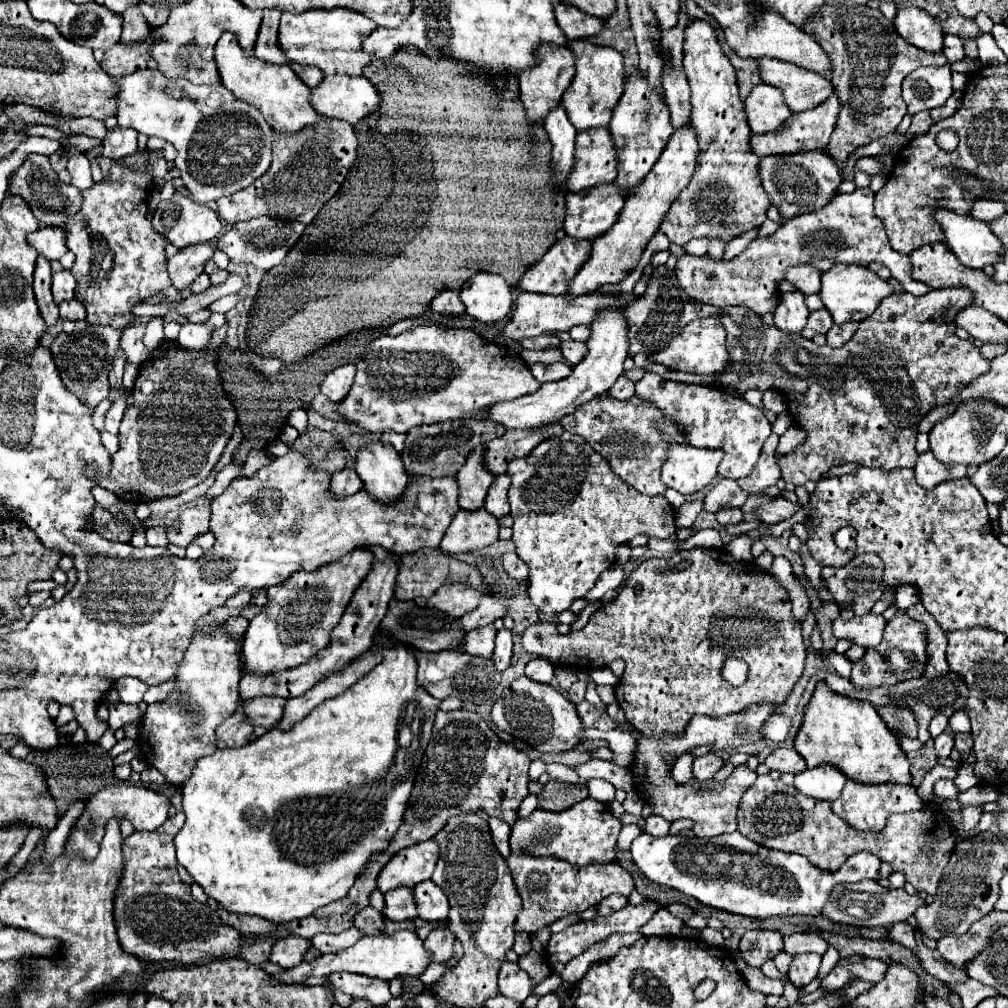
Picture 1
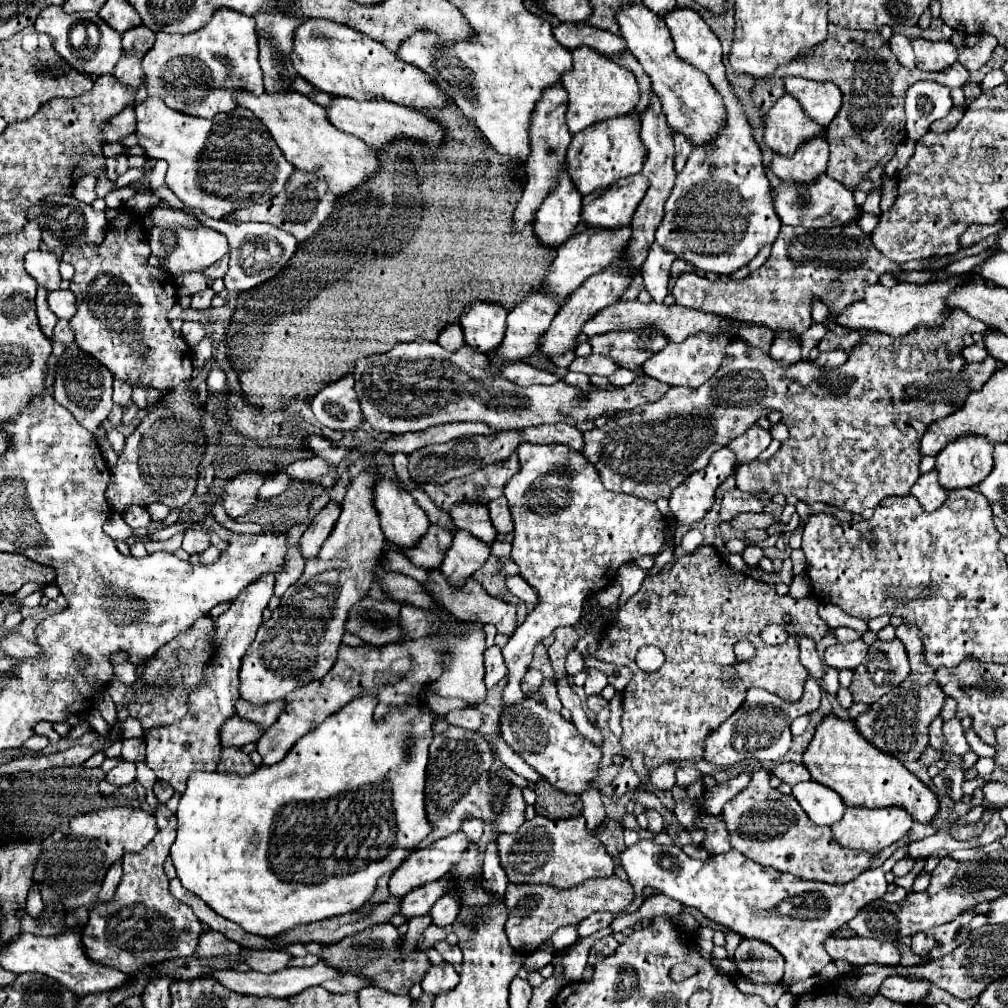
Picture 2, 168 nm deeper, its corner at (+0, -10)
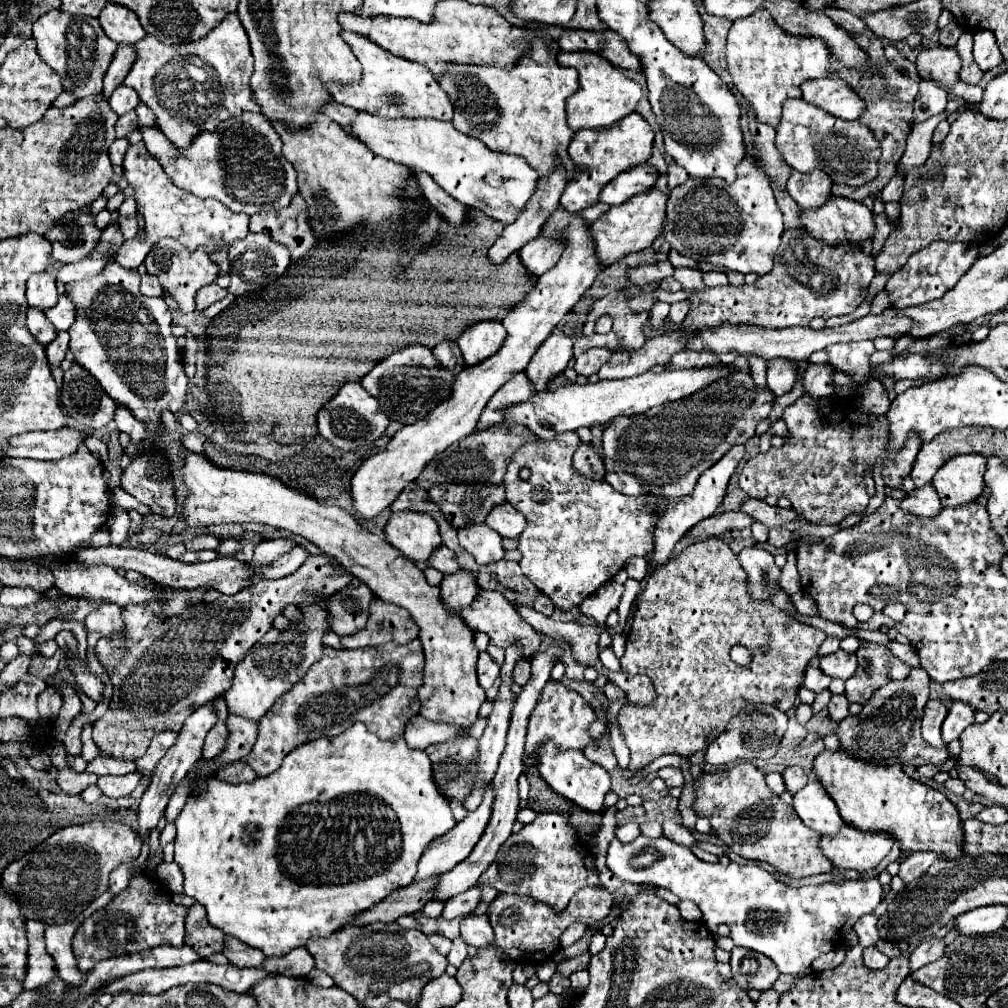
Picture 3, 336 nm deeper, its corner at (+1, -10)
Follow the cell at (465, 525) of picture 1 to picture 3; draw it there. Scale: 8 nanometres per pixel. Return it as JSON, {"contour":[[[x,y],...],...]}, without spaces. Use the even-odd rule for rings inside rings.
{"contour":[[[458,571],[444,577],[440,585],[440,599],[444,607],[448,607],[448,611],[460,615],[460,611],[466,609],[474,601],[474,597],[476,597],[476,581],[470,575],[466,575],[466,571]]]}

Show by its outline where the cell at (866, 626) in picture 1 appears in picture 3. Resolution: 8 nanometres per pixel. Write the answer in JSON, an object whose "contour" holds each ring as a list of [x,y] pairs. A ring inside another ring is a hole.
{"contour":[[[838,649],[832,655],[826,655],[820,659],[820,671],[826,673],[828,677],[838,677],[838,679],[850,679],[856,671],[856,655],[854,653],[844,653]]]}

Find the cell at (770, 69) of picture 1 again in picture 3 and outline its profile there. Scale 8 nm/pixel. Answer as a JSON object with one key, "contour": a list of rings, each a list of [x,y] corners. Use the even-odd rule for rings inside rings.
{"contour":[[[814,79],[804,83],[802,99],[836,115],[840,119],[852,121],[860,119],[864,113],[864,101],[856,95],[856,91],[840,81],[840,79]]]}

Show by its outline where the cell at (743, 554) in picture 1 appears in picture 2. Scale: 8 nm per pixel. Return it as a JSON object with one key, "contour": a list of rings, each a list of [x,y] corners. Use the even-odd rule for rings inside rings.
{"contour":[[[747,545],[743,551],[743,561],[747,565],[759,565],[761,557],[763,557],[763,549],[759,545]]]}

